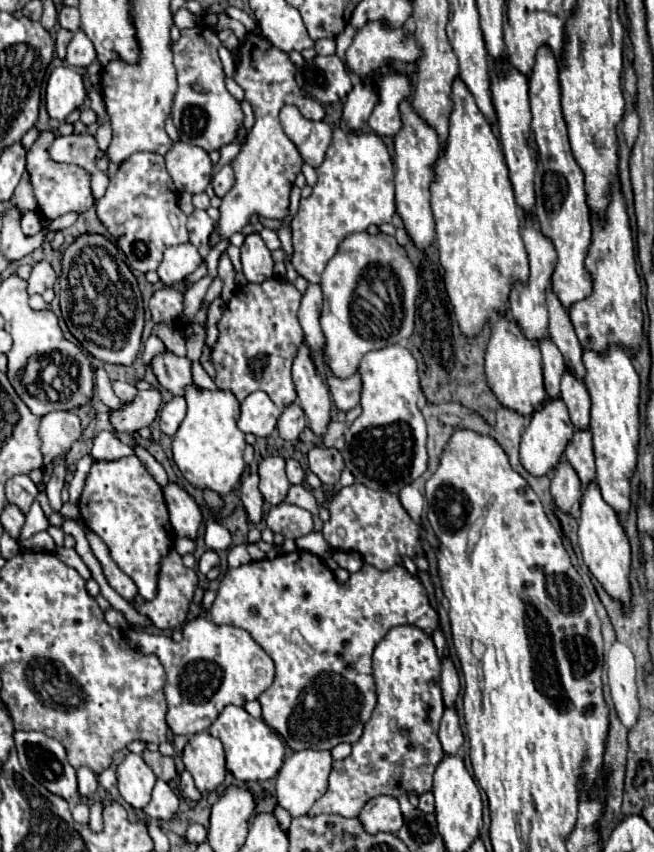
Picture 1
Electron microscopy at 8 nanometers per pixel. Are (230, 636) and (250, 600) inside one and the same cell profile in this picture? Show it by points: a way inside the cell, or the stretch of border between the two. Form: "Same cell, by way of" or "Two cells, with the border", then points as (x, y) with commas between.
Two cells, with the border (199, 616), (218, 625), (233, 625), (248, 631), (252, 639), (272, 658), (275, 665), (274, 682), (258, 697), (258, 700)

